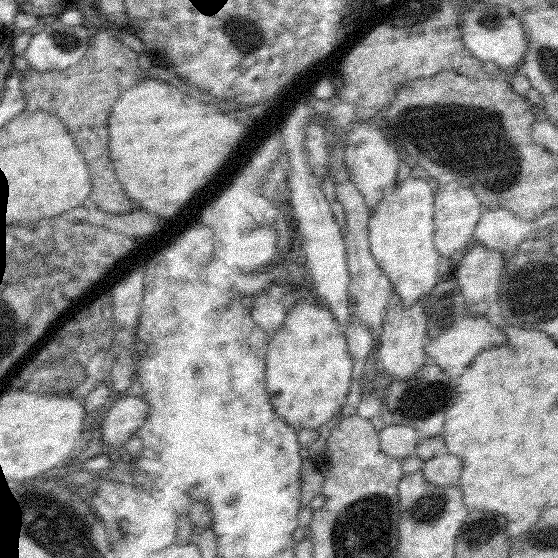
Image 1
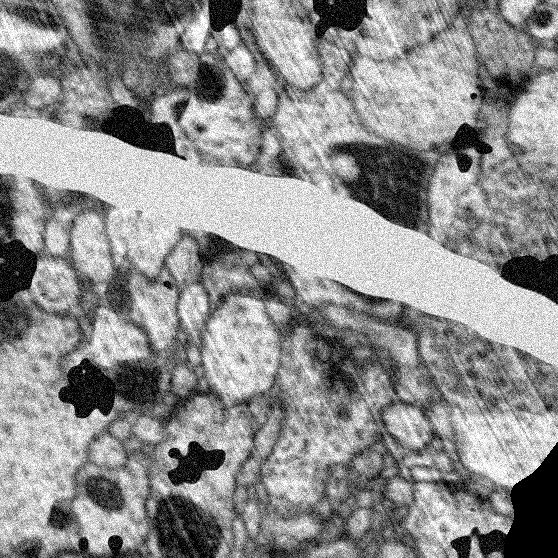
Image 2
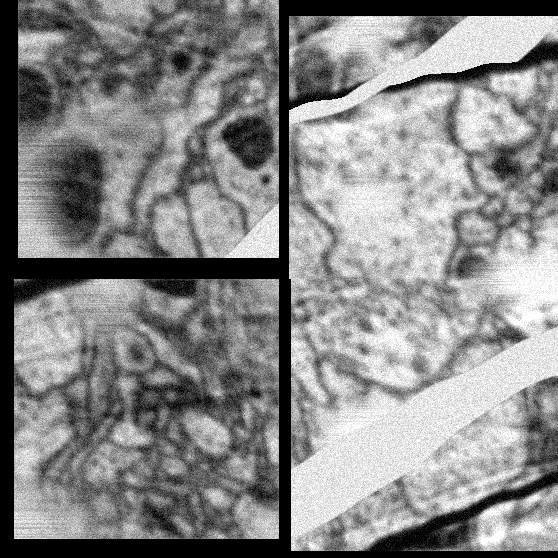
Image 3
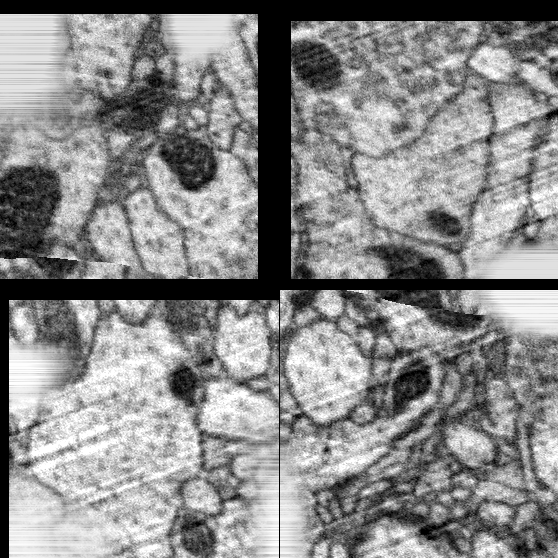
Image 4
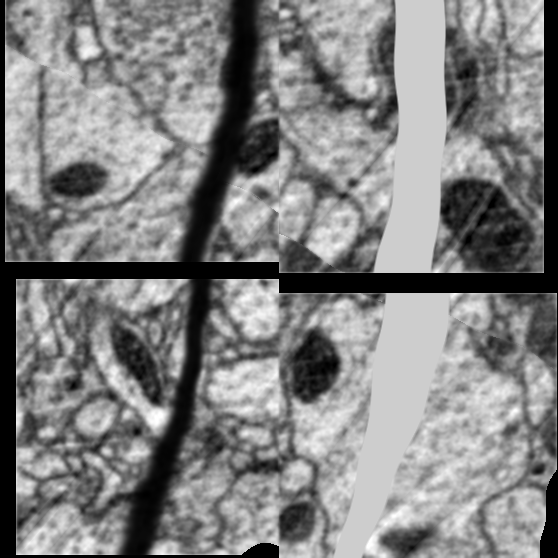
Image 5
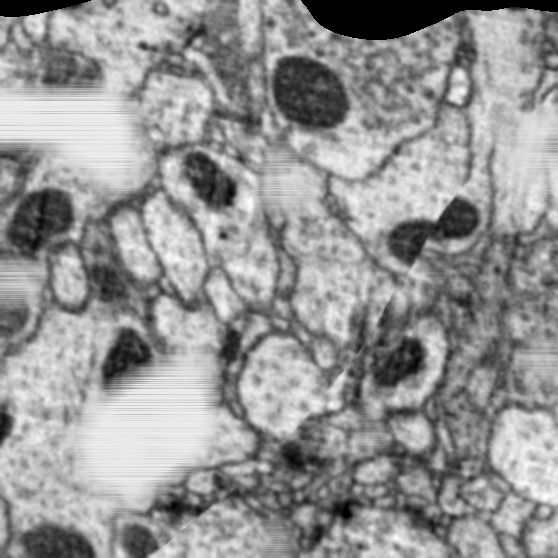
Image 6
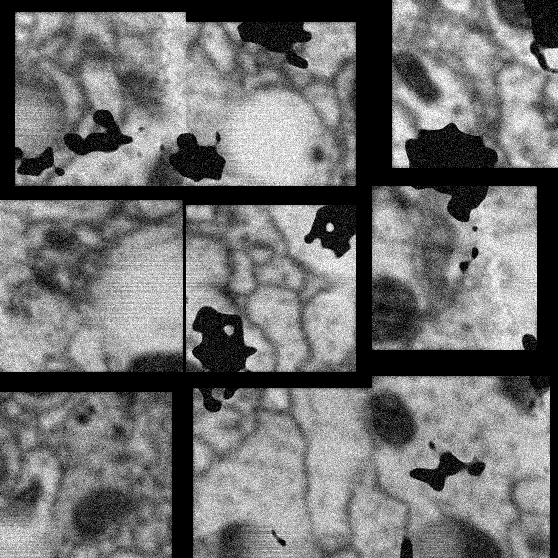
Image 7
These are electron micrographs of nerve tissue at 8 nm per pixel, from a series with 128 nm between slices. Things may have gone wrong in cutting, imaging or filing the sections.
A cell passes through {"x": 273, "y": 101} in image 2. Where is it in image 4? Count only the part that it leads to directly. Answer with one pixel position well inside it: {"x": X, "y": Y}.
{"x": 243, "y": 144}

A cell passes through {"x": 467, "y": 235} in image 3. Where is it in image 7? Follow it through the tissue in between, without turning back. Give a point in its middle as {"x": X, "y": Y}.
{"x": 533, "y": 496}

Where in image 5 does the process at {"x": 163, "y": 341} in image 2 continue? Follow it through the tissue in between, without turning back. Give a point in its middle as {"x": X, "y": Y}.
{"x": 256, "y": 304}

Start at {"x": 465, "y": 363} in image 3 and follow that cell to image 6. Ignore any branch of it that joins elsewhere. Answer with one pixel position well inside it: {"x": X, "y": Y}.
{"x": 415, "y": 216}

